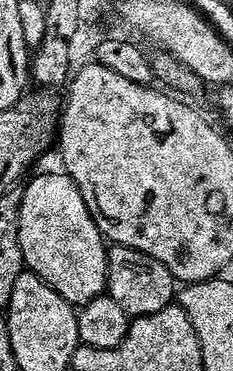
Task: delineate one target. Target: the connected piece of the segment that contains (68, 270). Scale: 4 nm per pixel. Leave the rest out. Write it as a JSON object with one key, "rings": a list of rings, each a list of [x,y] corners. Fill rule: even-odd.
{"rings":[[[57,171],[57,173],[40,173],[37,177],[31,177],[27,178],[27,181],[29,180],[28,186],[23,186],[20,189],[20,206],[18,207],[18,247],[22,247],[24,264],[31,272],[37,273],[46,284],[54,287],[54,291],[58,291],[58,295],[62,295],[62,299],[66,299],[74,307],[79,307],[90,299],[101,296],[108,288],[108,245],[106,244],[106,238],[100,232],[100,228],[94,223],[94,219],[82,199],[82,191],[78,191],[74,179],[70,179],[67,173]]]}

